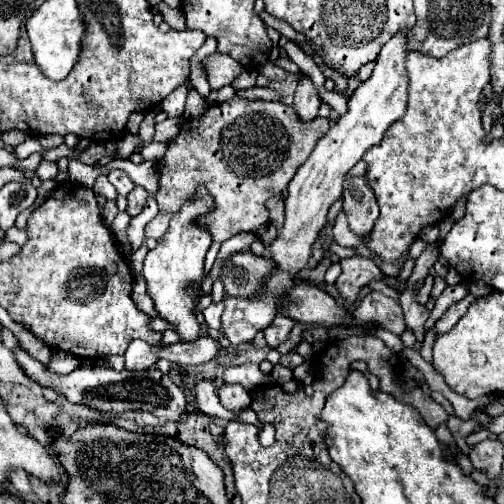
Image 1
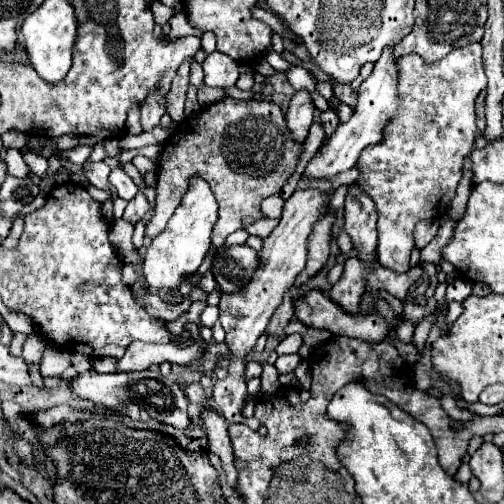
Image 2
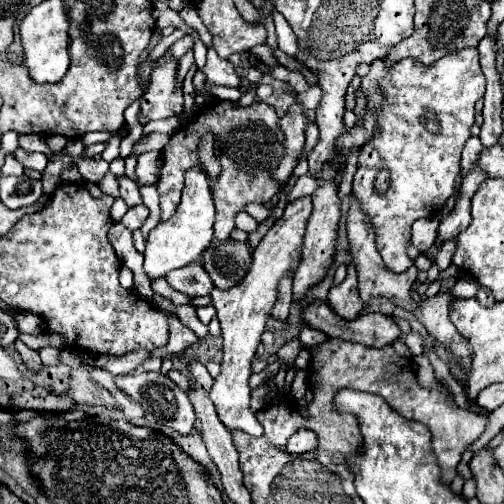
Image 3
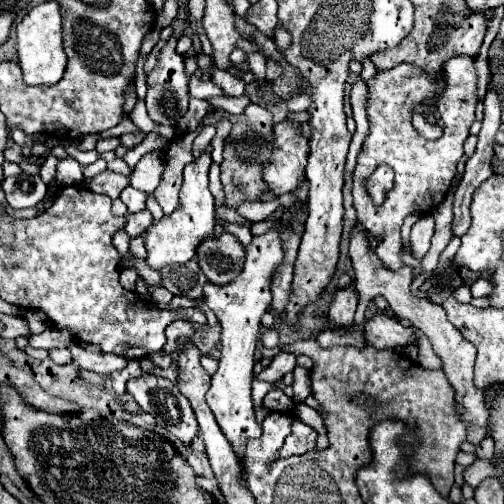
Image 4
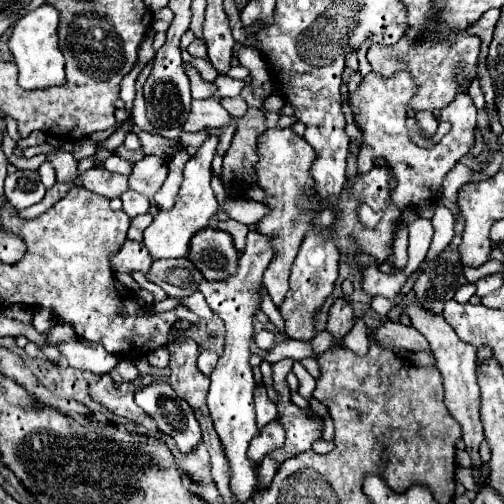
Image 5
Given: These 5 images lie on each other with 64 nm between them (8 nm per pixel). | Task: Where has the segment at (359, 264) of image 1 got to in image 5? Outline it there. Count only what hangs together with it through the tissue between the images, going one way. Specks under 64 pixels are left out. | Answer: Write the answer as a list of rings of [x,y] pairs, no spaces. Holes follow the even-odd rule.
[[[342,296],[338,298],[332,308],[330,308],[330,316],[328,316],[328,332],[334,338],[342,338],[346,332],[350,332],[354,324],[354,310],[352,304]]]

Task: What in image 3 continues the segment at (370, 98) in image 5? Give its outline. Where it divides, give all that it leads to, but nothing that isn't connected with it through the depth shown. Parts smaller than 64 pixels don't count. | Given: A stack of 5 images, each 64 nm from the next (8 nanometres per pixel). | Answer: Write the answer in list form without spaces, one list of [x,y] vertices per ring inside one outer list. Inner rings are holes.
[[[464,48],[430,66],[412,58],[398,60],[380,86],[388,96],[388,104],[378,114],[378,132],[374,140],[360,150],[352,192],[364,204],[364,212],[372,218],[376,246],[386,268],[404,272],[414,264],[408,256],[412,224],[418,218],[438,214],[438,208],[454,194],[456,178],[460,174],[460,154],[472,136],[474,102],[484,96],[486,80],[480,72],[476,48]],[[422,118],[432,122],[436,118],[440,132],[428,132]],[[380,170],[390,172],[390,186],[386,192],[374,190],[374,180]]]

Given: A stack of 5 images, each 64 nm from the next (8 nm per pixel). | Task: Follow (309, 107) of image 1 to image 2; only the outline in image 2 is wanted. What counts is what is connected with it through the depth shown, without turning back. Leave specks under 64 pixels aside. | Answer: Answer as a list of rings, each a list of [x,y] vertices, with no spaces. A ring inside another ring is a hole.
[[[298,90],[292,96],[292,102],[286,112],[288,128],[292,130],[298,142],[302,142],[308,136],[308,128],[314,122],[314,112],[316,112],[316,106],[312,100],[312,94],[308,90]]]

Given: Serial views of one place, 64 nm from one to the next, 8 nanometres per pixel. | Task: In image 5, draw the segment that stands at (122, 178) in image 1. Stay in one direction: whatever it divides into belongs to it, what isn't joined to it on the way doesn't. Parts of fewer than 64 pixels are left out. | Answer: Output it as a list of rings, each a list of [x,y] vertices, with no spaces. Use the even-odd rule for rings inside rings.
[[[126,190],[120,198],[122,198],[122,202],[124,202],[124,212],[126,212],[130,218],[134,218],[134,216],[138,216],[138,214],[146,214],[148,208],[150,208],[148,198],[142,196],[142,194],[138,194],[138,192],[134,192],[134,190]]]

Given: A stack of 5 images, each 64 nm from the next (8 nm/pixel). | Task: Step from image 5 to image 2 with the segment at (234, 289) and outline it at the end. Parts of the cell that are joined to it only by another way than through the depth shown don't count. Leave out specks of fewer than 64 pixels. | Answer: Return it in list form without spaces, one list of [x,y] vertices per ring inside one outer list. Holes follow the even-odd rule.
[[[296,188],[294,194],[284,204],[280,224],[264,240],[264,248],[258,252],[260,268],[254,272],[250,284],[232,296],[222,294],[220,298],[218,304],[220,324],[226,332],[226,344],[230,348],[230,362],[228,362],[230,376],[224,382],[220,380],[216,382],[212,400],[228,424],[246,422],[246,418],[242,416],[242,408],[248,398],[246,382],[244,382],[244,358],[256,344],[258,336],[264,334],[274,310],[280,306],[280,300],[284,298],[284,292],[288,292],[294,286],[296,276],[304,270],[306,256],[308,256],[308,236],[312,234],[314,224],[326,214],[326,204],[332,200],[332,194],[334,190],[320,192],[318,188],[306,188],[306,190]]]

